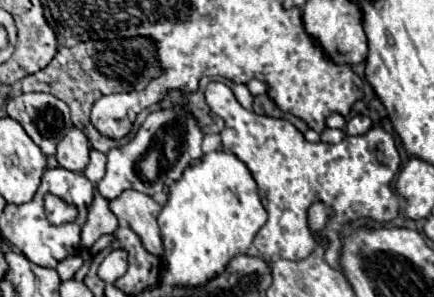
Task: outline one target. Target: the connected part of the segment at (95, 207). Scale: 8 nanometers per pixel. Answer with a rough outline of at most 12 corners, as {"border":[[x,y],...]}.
{"border":[[99,193],[81,229],[81,251],[101,235],[117,229],[119,221]]}

